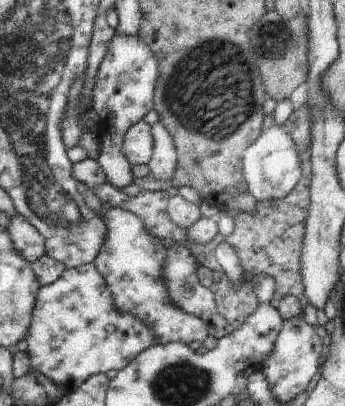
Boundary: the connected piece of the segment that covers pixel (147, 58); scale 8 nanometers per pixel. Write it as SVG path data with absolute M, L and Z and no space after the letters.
M115 34L101 62L91 92L91 109L100 117L101 148L96 160L103 167L107 181L119 190L134 181L131 163L124 157L125 133L152 111L152 99L158 79L158 60L150 48L136 35Z

